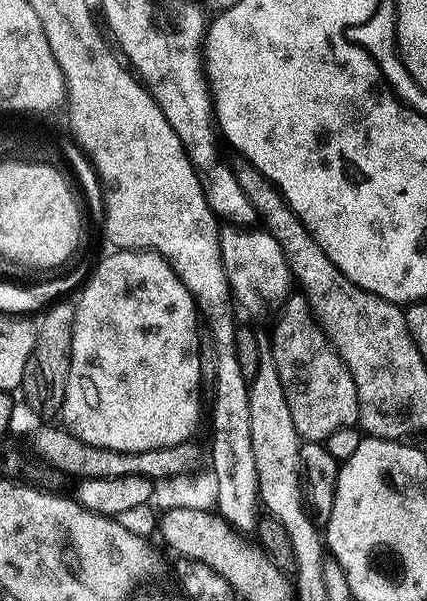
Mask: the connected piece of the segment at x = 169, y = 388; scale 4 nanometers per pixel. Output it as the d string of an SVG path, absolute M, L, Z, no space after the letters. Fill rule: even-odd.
M115 250L111 252L108 258L103 258L99 262L99 267L92 269L87 278L85 285L82 287L79 302L74 303L75 319L73 320L73 332L71 333L71 367L69 368L69 376L67 377L67 387L65 388L65 400L63 401L63 409L61 411L62 425L70 430L73 436L77 436L81 440L85 440L85 444L93 444L97 448L109 448L117 452L149 452L153 448L169 448L173 444L181 444L182 442L192 441L195 429L199 426L199 390L203 386L200 369L199 347L201 339L199 339L199 330L201 334L201 319L199 311L195 309L195 301L189 292L189 288L185 288L185 284L177 276L177 272L173 272L173 268L160 254L156 254L154 250Z

